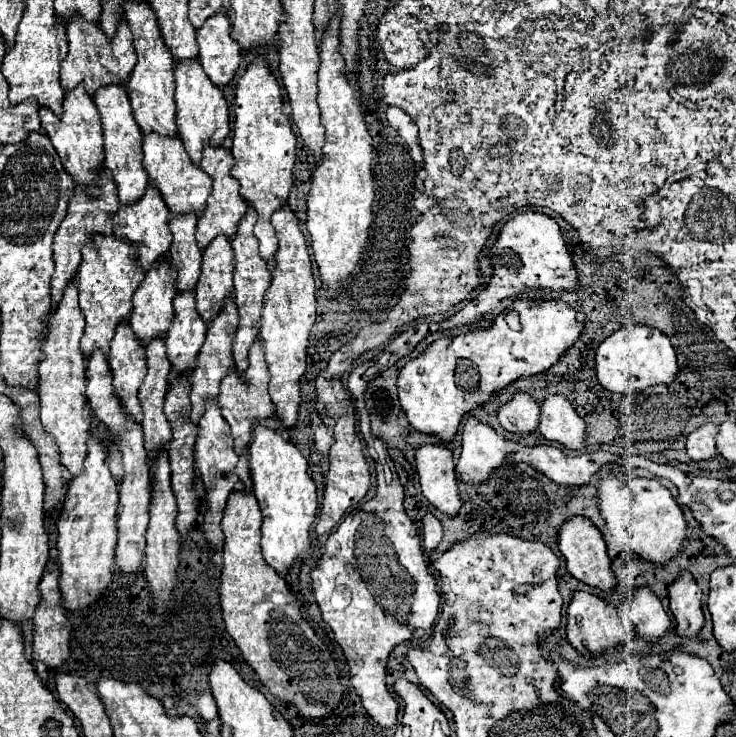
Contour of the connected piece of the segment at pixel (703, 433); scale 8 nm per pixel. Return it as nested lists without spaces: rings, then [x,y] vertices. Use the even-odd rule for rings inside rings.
[[[706,422],[698,426],[686,442],[686,452],[692,460],[710,460],[716,456],[716,446],[714,446],[714,436],[718,428],[712,422]]]

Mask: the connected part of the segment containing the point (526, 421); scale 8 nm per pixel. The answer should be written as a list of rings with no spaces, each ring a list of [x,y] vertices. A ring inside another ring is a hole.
[[[516,392],[508,402],[504,402],[498,408],[500,426],[514,434],[526,434],[536,430],[538,416],[540,416],[540,406],[526,392]]]

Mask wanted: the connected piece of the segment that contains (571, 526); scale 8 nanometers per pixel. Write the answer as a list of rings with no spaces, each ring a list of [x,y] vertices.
[[[578,516],[568,518],[558,530],[558,548],[560,548],[562,556],[566,558],[568,572],[574,578],[578,578],[590,586],[596,586],[600,590],[612,590],[616,586],[616,578],[610,572],[610,558],[606,554],[606,544],[604,544],[602,532],[588,518],[578,518]]]

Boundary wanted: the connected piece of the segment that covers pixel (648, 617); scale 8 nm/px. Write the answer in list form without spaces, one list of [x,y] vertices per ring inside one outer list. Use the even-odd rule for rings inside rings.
[[[636,586],[632,598],[628,598],[626,604],[640,636],[660,638],[670,628],[670,618],[650,586]]]

